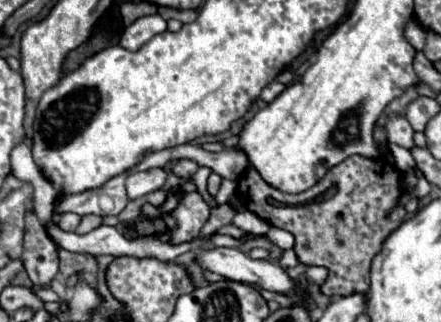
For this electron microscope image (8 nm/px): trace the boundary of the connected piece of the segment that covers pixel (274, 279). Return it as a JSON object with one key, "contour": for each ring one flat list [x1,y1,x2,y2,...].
{"contour":[[215,247,199,255,199,263,213,273,241,283,257,283,269,291,293,293,295,281,273,261,255,261,239,249]]}

